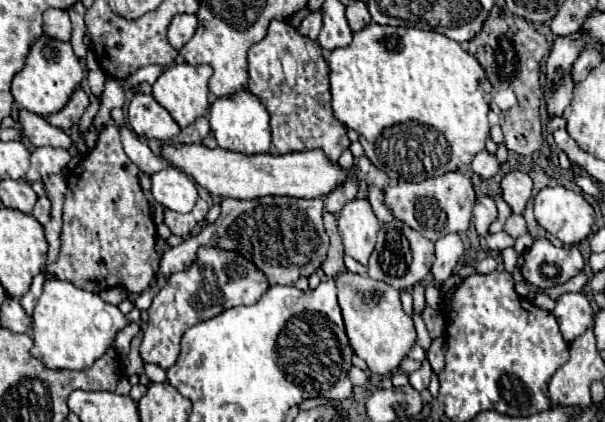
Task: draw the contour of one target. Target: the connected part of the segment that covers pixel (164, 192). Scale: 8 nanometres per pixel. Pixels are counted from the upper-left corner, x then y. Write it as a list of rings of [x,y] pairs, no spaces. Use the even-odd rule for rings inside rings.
[[[166,167],[150,177],[152,181],[152,195],[158,203],[162,203],[166,209],[178,211],[178,213],[188,213],[192,211],[198,193],[196,185],[192,185],[192,179],[184,177],[180,169],[176,167]]]

